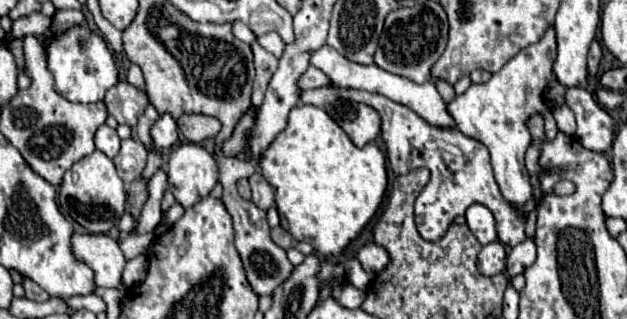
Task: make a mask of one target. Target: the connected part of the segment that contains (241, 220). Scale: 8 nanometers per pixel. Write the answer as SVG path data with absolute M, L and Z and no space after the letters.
M218 155L216 157L218 161L218 167L220 167L220 183L224 187L224 195L222 195L222 201L224 205L228 207L228 213L232 215L234 219L234 231L236 231L236 247L240 257L242 257L242 263L244 263L244 269L246 269L246 275L248 275L248 281L252 285L252 289L258 293L258 295L272 295L272 291L290 275L292 271L292 263L288 261L286 257L286 251L282 247L278 247L272 239L270 239L270 227L268 227L268 219L266 219L266 211L258 209L252 201L246 201L238 195L236 191L236 181L242 179L242 177L252 177L256 173L256 165L254 163L244 163L236 157L222 157Z

